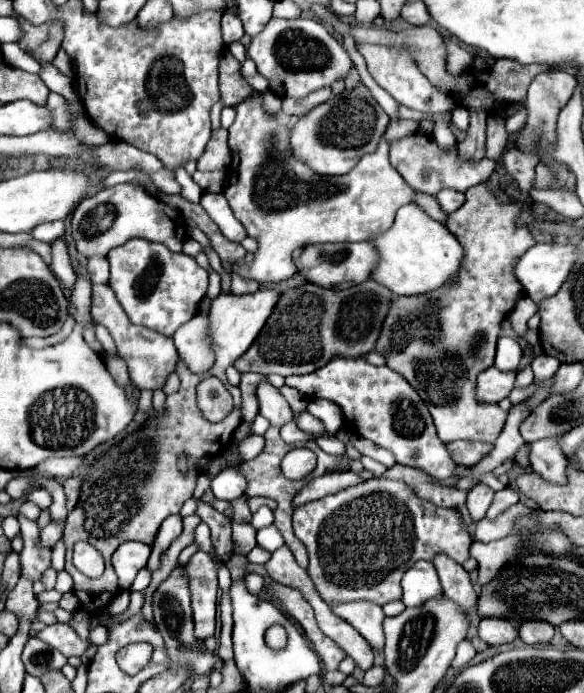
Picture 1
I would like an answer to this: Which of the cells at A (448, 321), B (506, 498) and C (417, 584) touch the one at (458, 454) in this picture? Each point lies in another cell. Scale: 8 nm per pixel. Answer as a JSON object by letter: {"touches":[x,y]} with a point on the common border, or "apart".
{"A":{"touches":[470,440]},"B":"apart","C":"apart"}

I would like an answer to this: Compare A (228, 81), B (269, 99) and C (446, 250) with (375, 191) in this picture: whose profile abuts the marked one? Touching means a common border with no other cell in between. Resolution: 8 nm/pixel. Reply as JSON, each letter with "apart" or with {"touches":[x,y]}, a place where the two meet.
{"A":{"touches":[245,100]},"B":{"touches":[264,109]},"C":{"touches":[393,220]}}

